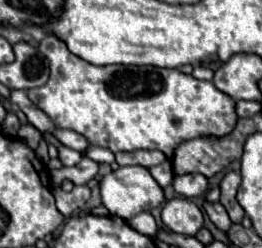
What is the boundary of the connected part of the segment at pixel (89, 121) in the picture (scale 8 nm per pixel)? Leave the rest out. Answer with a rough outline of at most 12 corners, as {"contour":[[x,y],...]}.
{"contour":[[57,35],[27,97],[113,153],[227,135],[235,101],[179,69],[91,65]]}

